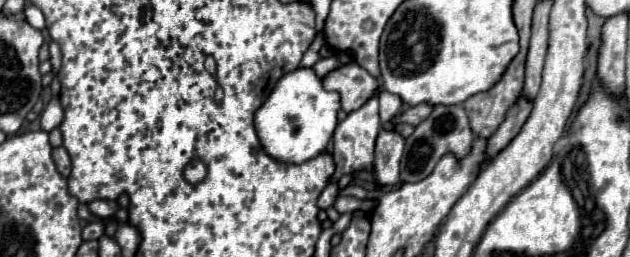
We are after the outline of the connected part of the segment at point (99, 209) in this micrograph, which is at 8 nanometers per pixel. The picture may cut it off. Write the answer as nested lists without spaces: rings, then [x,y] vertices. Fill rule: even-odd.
[[[95,200],[95,202],[89,204],[89,210],[91,210],[95,216],[99,216],[99,218],[109,218],[109,216],[113,216],[113,214],[117,212],[117,208],[119,208],[119,204],[113,202],[113,200]]]

